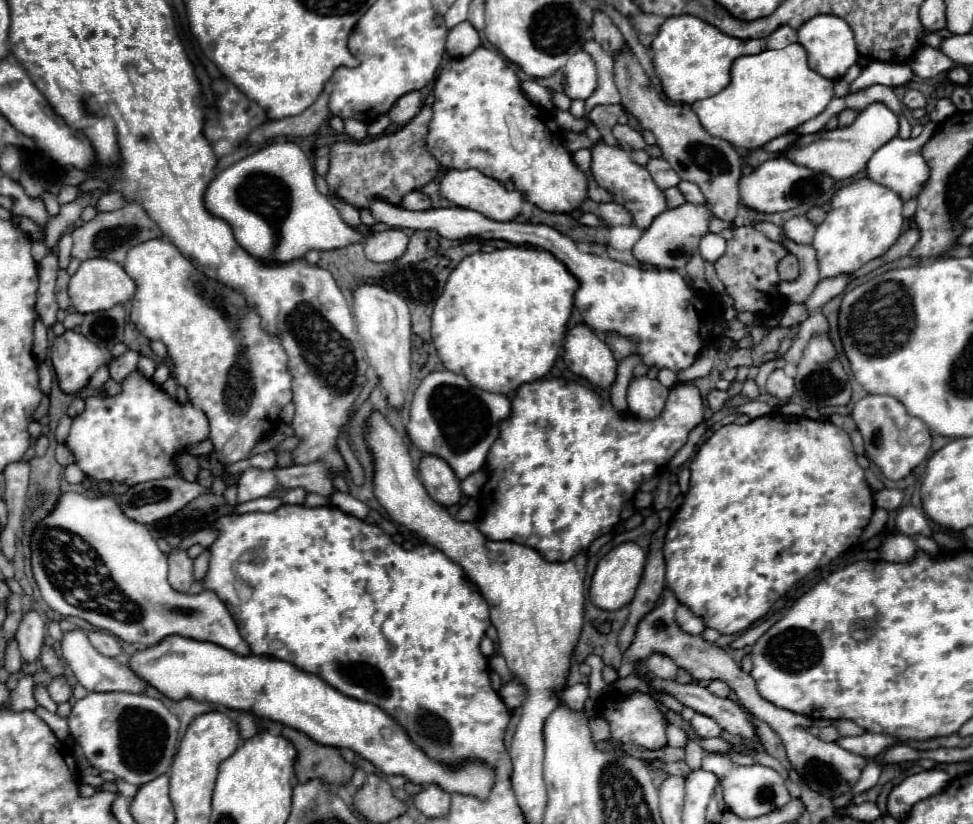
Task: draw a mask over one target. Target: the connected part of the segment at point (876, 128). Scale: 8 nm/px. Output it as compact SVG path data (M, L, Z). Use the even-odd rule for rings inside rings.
M873 102L867 106L867 110L861 110L859 116L851 126L845 128L833 128L833 130L821 130L815 134L799 136L791 146L779 152L779 156L787 158L789 162L795 162L799 166L807 166L809 170L819 170L821 174L831 174L835 182L847 180L855 174L859 174L871 154L879 150L883 144L887 144L891 138L895 138L899 132L899 118L881 102Z

